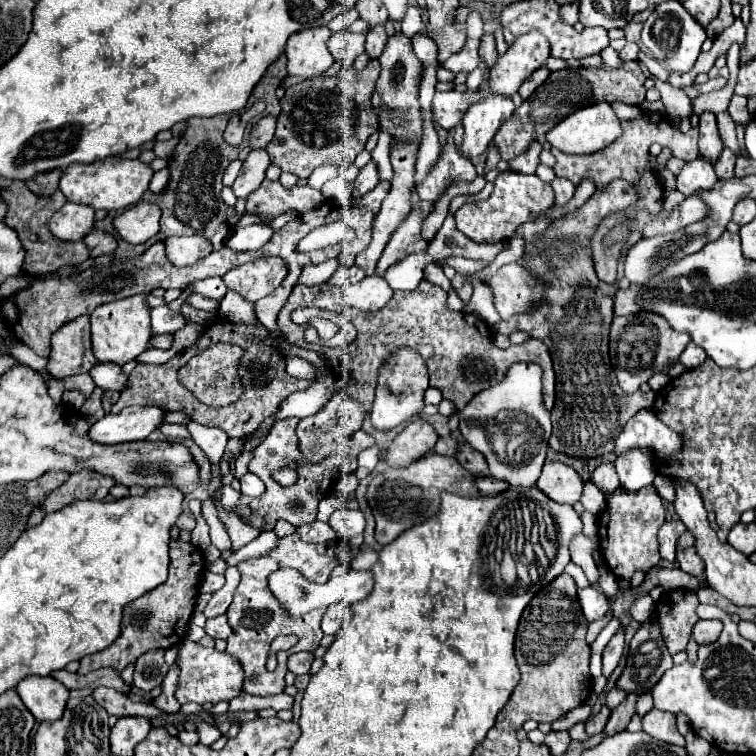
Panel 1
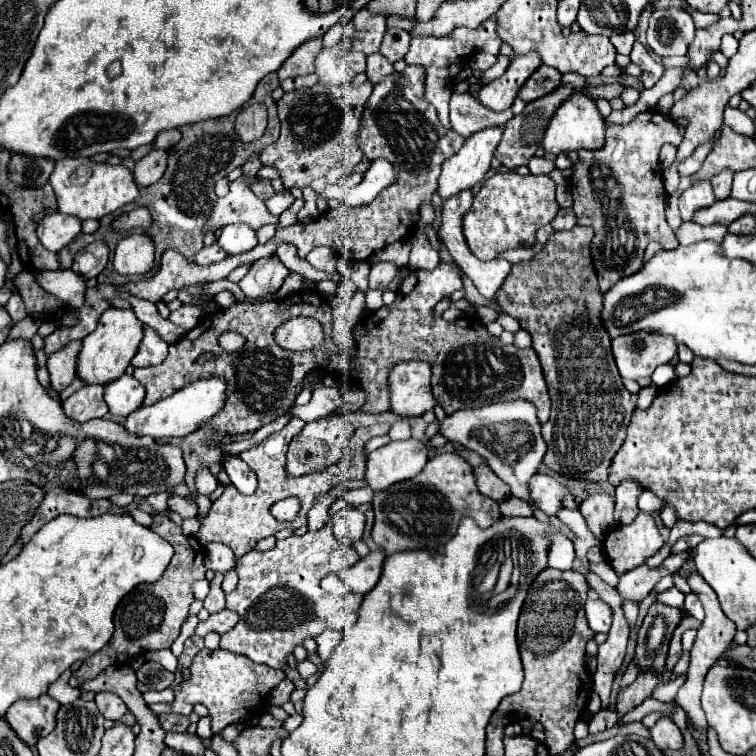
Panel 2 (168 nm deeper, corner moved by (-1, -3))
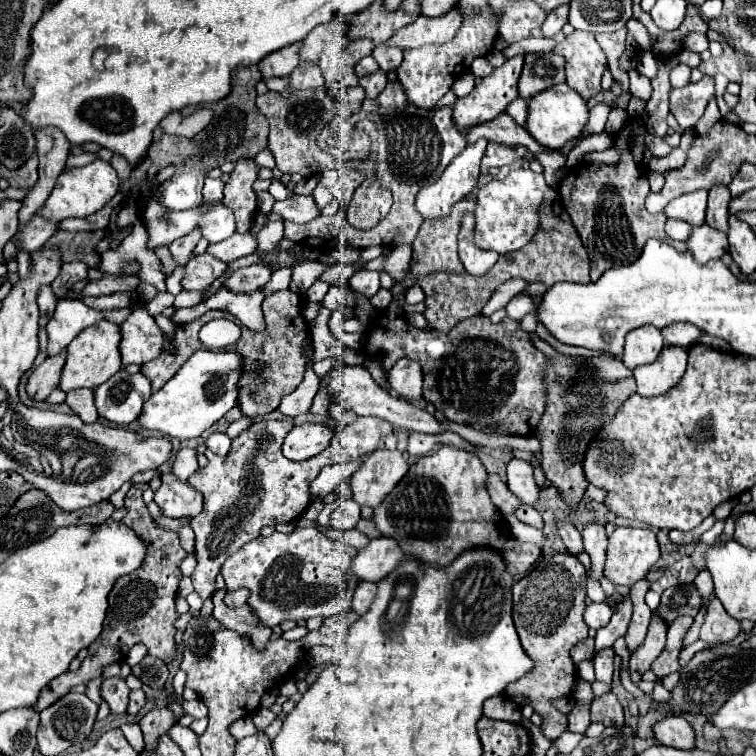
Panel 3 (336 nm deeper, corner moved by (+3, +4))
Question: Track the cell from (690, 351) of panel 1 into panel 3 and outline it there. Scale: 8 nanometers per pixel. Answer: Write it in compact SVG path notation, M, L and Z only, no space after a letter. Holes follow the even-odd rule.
M675 323L671 327L661 329L663 339L667 345L679 345L679 347L689 347L697 341L697 337L701 335L697 327L689 325L689 323Z

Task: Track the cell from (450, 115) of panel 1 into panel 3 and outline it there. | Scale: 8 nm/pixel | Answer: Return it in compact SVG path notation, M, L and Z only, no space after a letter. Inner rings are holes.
M507 113L487 121L487 123L479 123L475 127L469 127L465 131L465 139L467 143L475 143L479 137L487 137L489 141L499 141L499 143L507 143L507 145L525 145L529 151L539 153L545 151L543 145L539 145L529 131L525 131L525 127L517 125L515 119Z

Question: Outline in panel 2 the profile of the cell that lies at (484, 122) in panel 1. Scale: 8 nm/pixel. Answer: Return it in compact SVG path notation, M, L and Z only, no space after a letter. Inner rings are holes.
M483 130L473 134L465 140L463 148L443 164L437 188L441 200L449 200L461 190L471 190L485 180L501 134L503 130Z

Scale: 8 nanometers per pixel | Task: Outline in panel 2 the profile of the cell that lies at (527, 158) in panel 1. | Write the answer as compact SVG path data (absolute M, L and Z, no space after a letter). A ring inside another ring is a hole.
M533 156L527 166L529 166L531 174L549 174L549 172L555 168L553 162L549 162L549 160L545 160L545 158L537 158L537 156Z

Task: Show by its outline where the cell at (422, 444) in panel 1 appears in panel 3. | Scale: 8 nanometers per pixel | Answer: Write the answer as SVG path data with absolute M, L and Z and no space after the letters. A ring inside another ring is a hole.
M373 451L351 477L353 501L359 505L377 507L407 471L409 463L401 451Z

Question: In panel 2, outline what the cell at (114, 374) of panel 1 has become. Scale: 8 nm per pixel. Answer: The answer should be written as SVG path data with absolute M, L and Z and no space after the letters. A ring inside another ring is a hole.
M123 374L111 386L105 386L105 402L109 406L109 414L113 416L129 416L139 410L145 398L145 386L137 382L133 376Z

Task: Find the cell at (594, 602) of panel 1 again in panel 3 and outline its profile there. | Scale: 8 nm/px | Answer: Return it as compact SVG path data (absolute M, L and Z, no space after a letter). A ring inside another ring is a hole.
M589 603L585 607L585 615L583 617L585 617L585 623L589 627L599 629L599 627L603 627L603 625L609 623L611 615L613 615L613 611L605 603Z

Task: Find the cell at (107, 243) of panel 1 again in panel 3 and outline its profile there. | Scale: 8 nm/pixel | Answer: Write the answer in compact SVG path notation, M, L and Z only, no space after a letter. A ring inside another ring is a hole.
M83 261L65 263L65 265L61 267L61 273L59 273L58 277L51 284L51 288L53 293L57 295L57 299L63 297L77 281L85 279L85 277L87 277L87 271L89 271L89 267L87 267L87 263L83 263Z

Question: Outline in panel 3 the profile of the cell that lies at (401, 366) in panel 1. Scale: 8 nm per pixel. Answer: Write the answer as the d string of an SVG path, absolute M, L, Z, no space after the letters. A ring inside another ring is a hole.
M401 357L389 371L389 383L391 389L407 399L407 401L419 401L423 399L423 369L417 361L409 357Z

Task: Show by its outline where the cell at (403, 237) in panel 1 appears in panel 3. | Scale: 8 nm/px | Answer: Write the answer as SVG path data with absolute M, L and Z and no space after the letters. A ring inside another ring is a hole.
M357 271L351 279L349 285L353 289L359 289L363 295L367 295L369 299L379 291L379 273L377 271Z

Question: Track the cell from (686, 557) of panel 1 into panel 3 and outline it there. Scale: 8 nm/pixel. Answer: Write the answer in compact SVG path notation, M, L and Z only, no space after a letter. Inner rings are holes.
M711 599L705 621L701 625L699 639L709 645L729 643L739 635L739 621L735 621L721 605L719 599Z

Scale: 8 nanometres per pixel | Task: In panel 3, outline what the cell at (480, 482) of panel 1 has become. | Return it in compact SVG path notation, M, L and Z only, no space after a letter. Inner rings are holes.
M521 505L521 507L515 511L515 515L517 515L517 519L521 519L521 521L525 521L525 523L537 527L537 529L543 527L543 519L541 519L541 515L539 515L533 507L529 507L529 505Z

